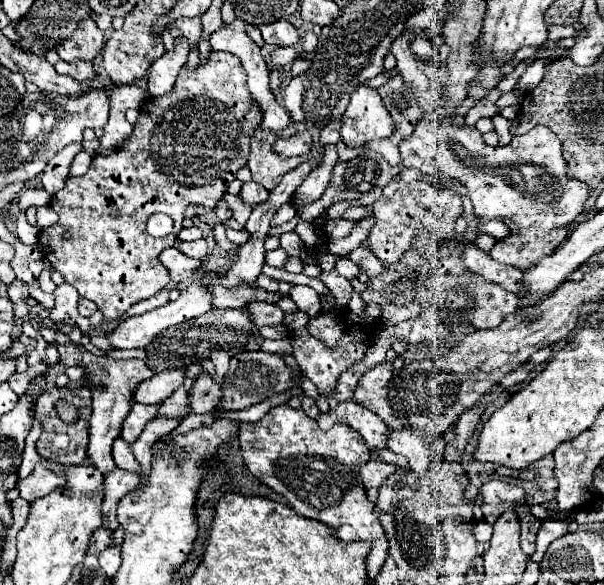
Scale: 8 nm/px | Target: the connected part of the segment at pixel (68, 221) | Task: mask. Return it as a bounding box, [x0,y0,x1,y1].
[39,51,263,323]

